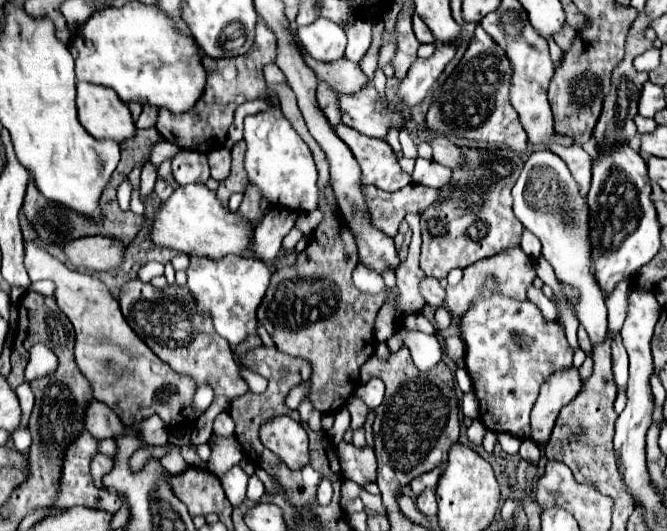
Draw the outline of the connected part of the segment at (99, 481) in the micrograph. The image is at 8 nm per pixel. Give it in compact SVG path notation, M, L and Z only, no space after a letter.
M95 454L93 462L91 462L91 474L93 474L93 480L95 480L97 486L103 486L103 476L107 472L111 472L113 466L115 466L113 458L109 458L105 454Z

